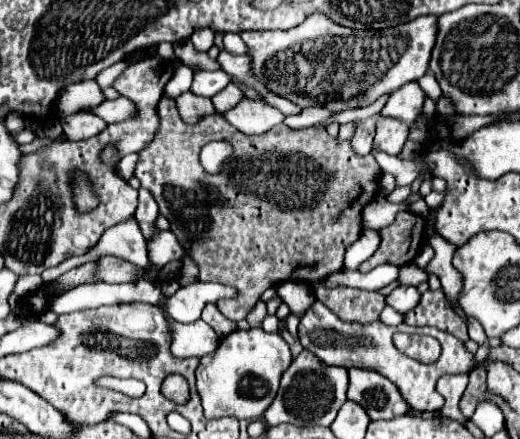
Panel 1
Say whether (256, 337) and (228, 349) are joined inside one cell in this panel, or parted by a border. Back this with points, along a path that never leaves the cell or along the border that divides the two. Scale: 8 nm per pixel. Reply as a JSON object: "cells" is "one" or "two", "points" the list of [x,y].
{"cells":"one","points":[[258,352]]}

